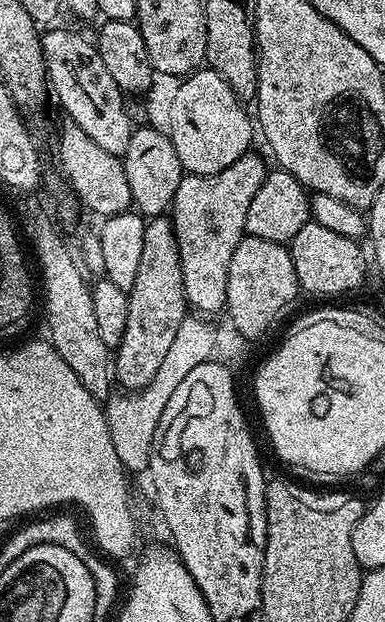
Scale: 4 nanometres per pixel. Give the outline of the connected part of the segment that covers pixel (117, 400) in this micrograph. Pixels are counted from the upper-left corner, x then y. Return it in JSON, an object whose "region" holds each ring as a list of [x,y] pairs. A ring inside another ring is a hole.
{"region":[[[164,356],[155,377],[144,389],[131,392],[119,391],[113,393],[105,401],[103,408],[109,425],[110,437],[118,459],[128,472],[146,472],[150,468],[152,441],[156,435],[161,413],[165,411],[166,402],[173,397],[174,390],[181,385],[184,379],[183,359],[167,359],[167,356]]]}

